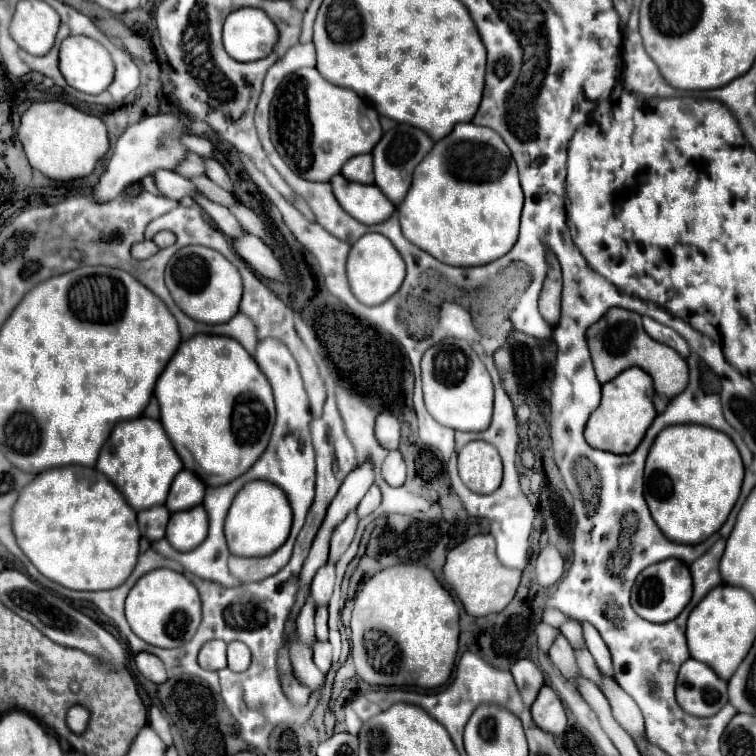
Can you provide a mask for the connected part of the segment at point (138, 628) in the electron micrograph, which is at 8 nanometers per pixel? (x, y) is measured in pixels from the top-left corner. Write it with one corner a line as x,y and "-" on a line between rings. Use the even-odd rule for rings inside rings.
156,568
142,576
126,598
126,618
130,628
148,644
178,648
192,640
202,620
202,602
196,586
180,572

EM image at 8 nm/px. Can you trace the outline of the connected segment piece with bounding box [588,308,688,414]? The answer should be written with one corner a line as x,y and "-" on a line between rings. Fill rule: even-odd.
610,308
588,330
588,346
592,352
592,360
594,360
594,368
596,368
596,376
598,376
600,384
610,382
620,372
632,368
632,366
646,370
654,380
654,388
656,388
654,406
656,406
658,414
662,414
666,410
668,402
688,386
688,364
686,364
686,360
676,350
672,350
670,346
652,340
642,326
642,316
636,312
630,312
624,308

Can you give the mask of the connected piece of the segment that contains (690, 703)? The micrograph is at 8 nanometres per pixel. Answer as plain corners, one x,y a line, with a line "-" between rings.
690,658
680,668
676,698
692,716
714,716
728,702
728,682
710,666

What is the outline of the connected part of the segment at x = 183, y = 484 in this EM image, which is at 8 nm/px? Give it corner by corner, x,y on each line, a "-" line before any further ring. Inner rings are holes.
182,470
172,482
166,506
170,508
170,512
194,508
194,506
202,504
204,490
206,490
206,484
202,484
202,480
194,472

